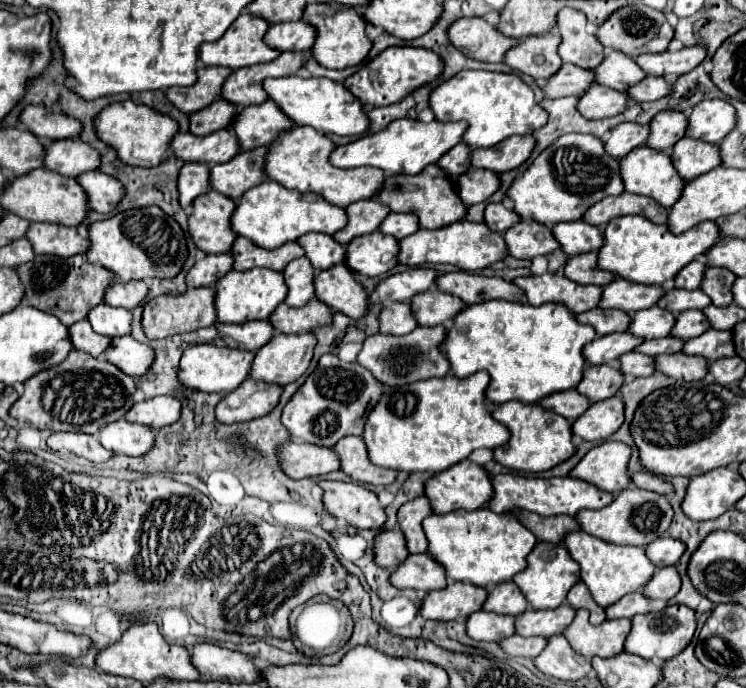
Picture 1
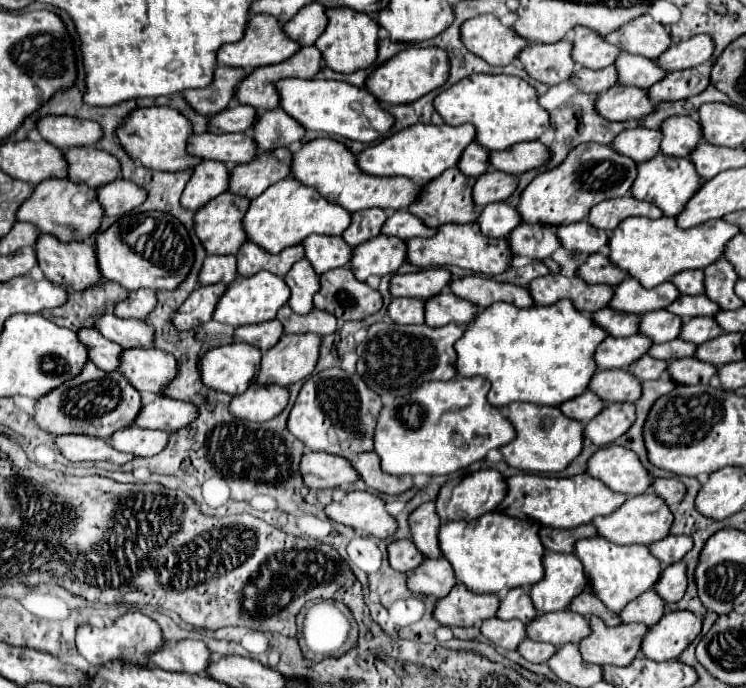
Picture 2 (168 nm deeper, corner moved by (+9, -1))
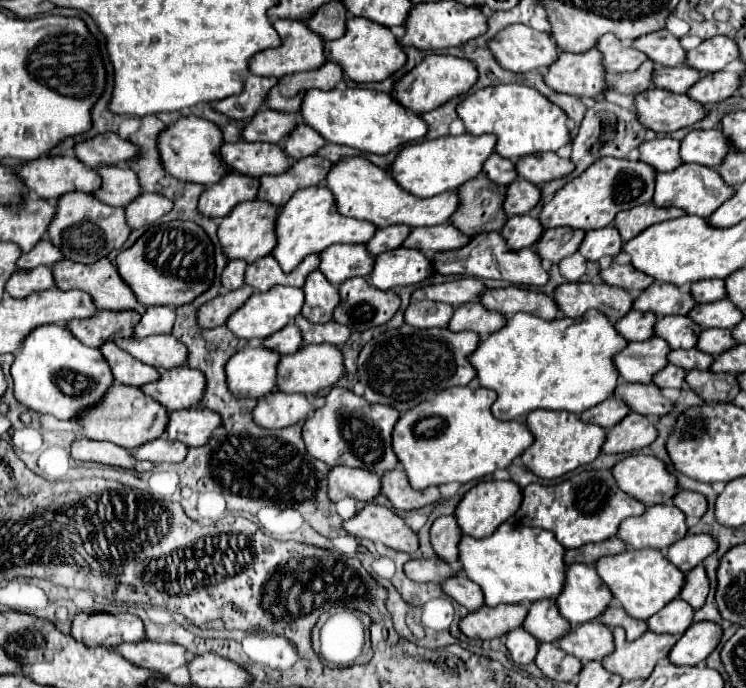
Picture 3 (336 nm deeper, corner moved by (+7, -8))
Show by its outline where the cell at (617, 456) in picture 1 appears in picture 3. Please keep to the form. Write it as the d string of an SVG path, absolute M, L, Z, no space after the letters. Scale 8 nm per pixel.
M627 456L619 460L611 472L617 486L645 506L669 502L677 492L677 480L665 470L665 464L653 456Z

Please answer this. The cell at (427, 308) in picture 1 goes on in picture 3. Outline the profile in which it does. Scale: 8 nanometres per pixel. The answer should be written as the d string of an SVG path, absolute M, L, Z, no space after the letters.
M469 302L469 304L461 304L459 308L453 310L453 316L451 316L447 328L453 332L473 330L481 338L485 338L491 332L499 330L503 324L505 324L505 316L501 316L499 312L487 310L481 302Z

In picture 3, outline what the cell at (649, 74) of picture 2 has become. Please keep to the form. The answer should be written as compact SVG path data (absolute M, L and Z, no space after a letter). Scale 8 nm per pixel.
M657 66L653 70L653 86L667 88L669 92L677 92L677 94L685 94L699 78L701 78L701 72L689 66L675 66L675 68Z

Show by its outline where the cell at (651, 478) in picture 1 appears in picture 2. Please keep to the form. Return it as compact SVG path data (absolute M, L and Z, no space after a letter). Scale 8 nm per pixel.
M655 479L653 481L653 491L661 495L671 509L677 509L677 505L683 501L687 489L679 479Z

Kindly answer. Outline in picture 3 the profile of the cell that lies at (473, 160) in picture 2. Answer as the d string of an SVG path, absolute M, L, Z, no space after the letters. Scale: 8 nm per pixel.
M493 152L493 156L489 156L489 160L485 160L481 172L483 172L489 180L493 180L495 184L501 184L501 186L511 184L511 182L517 178L517 172L515 172L513 162L507 160L507 158L501 158L501 156L495 154L495 152Z

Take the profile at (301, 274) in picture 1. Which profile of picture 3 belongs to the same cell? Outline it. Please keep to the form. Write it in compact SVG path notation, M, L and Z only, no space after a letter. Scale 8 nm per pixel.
M317 270L307 276L303 292L305 292L305 304L301 308L301 316L305 316L313 324L329 322L333 308L339 304L337 288L329 284L325 276Z

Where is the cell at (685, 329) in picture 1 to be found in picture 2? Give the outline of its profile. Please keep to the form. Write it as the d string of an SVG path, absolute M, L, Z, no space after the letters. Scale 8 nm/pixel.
M693 317L693 319L685 321L683 335L679 335L679 337L685 341L691 341L695 345L701 345L701 343L715 339L721 333L723 333L723 329L715 321L715 317Z

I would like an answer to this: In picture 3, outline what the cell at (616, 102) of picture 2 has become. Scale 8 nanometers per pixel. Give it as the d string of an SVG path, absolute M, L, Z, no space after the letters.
M649 88L633 96L637 120L653 132L675 132L699 122L705 116L701 104L689 100L685 94L673 94L659 88Z

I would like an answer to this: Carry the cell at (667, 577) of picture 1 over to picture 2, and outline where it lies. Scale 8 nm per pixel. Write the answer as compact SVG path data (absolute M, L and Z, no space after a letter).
M683 561L669 565L663 571L663 577L659 579L659 585L655 585L655 591L669 603L681 601L687 591L687 565Z

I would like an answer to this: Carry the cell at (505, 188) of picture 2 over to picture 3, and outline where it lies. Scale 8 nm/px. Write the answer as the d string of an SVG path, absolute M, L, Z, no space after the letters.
M517 178L513 184L507 186L507 196L503 200L503 212L507 216L515 214L527 214L541 198L541 192L535 184Z

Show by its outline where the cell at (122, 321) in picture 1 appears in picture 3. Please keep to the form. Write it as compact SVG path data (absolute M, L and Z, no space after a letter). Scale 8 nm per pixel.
M147 336L147 338L135 338L133 340L115 340L119 348L125 348L131 356L137 360L149 364L149 366L183 366L187 358L187 348L181 344L175 336Z

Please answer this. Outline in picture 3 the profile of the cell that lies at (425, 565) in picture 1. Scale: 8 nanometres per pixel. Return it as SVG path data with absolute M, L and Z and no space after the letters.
M465 574L451 576L449 580L441 582L441 590L453 598L457 604L465 606L467 610L477 610L483 606L483 594L475 582L471 582Z

